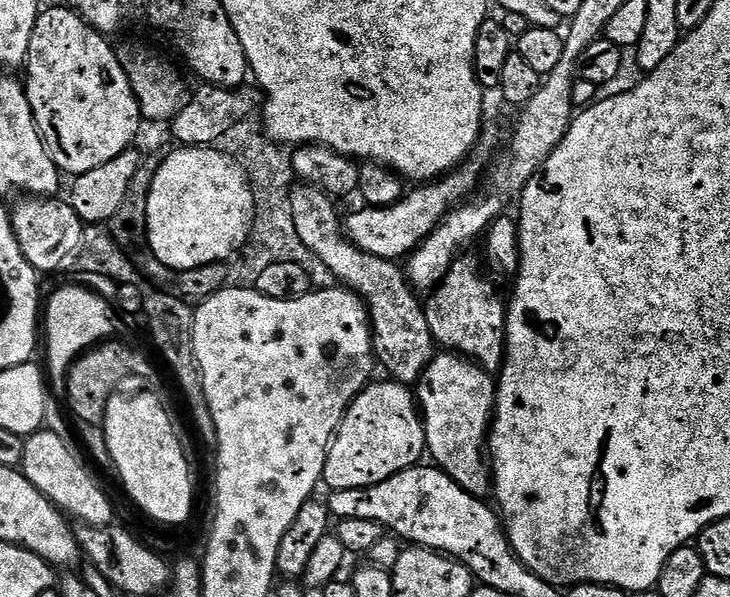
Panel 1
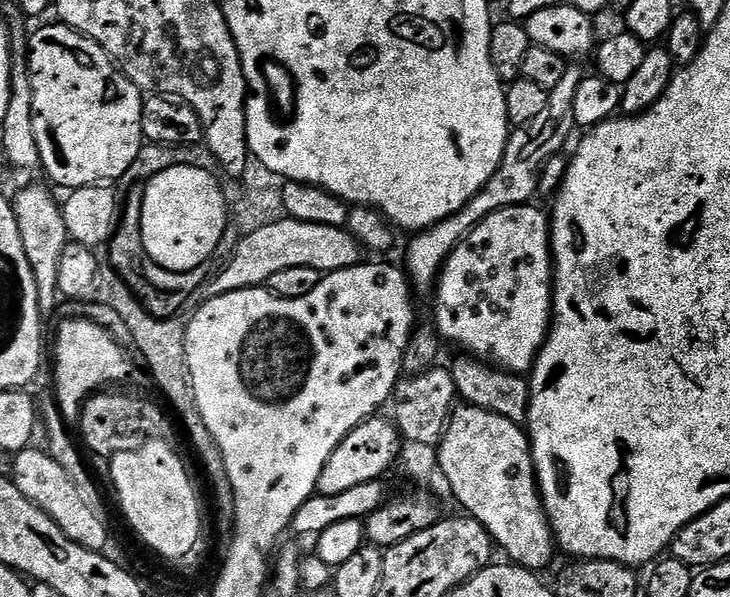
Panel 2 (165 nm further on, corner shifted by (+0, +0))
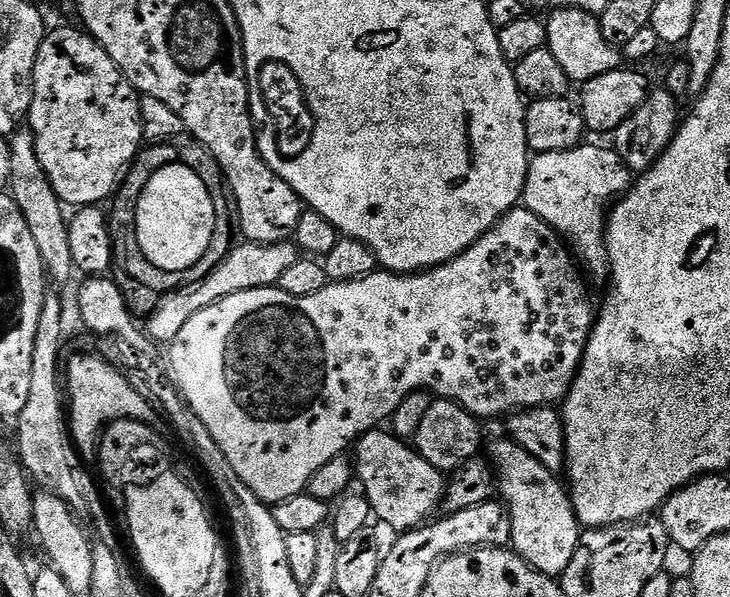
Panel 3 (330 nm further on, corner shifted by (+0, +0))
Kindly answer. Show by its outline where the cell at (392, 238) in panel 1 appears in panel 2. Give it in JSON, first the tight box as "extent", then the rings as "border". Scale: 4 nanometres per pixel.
{"extent":[190,218,362,305],"border":[[[285,218],[239,238],[240,245],[233,250],[232,257],[224,264],[224,269],[217,276],[215,273],[201,288],[191,293],[190,300],[193,300],[193,305],[202,305],[207,300],[243,288],[267,285],[270,274],[278,274],[278,270],[290,270],[290,266],[310,266],[322,274],[327,274],[352,268],[362,260],[360,244],[348,233],[347,227],[318,225],[314,222]]]}

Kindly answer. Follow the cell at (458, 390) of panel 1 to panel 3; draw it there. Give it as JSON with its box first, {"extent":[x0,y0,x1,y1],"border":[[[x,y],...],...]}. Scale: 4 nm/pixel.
{"extent":[490,438,582,576],"border":[[[510,438],[492,444],[490,463],[498,496],[512,519],[511,551],[523,558],[535,572],[544,576],[563,576],[582,535],[582,525],[572,509],[572,497],[565,485],[538,458],[526,454]]]}

